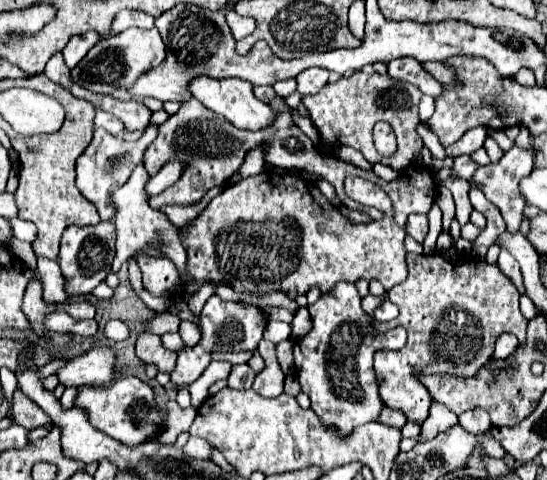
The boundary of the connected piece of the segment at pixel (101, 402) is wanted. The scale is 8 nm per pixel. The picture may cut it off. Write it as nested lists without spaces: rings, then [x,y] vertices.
[[[122,378],[110,386],[82,386],[78,388],[74,406],[86,412],[90,424],[96,430],[108,434],[110,438],[126,446],[136,446],[150,440],[162,424],[162,416],[154,404],[152,388],[138,378]]]

